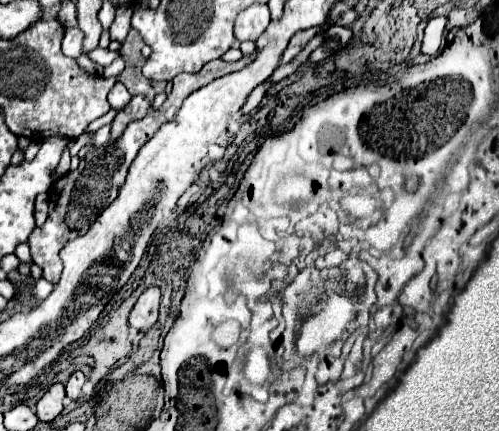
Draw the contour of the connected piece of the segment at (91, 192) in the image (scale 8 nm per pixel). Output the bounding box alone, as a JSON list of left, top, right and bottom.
[28,55,254,283]

